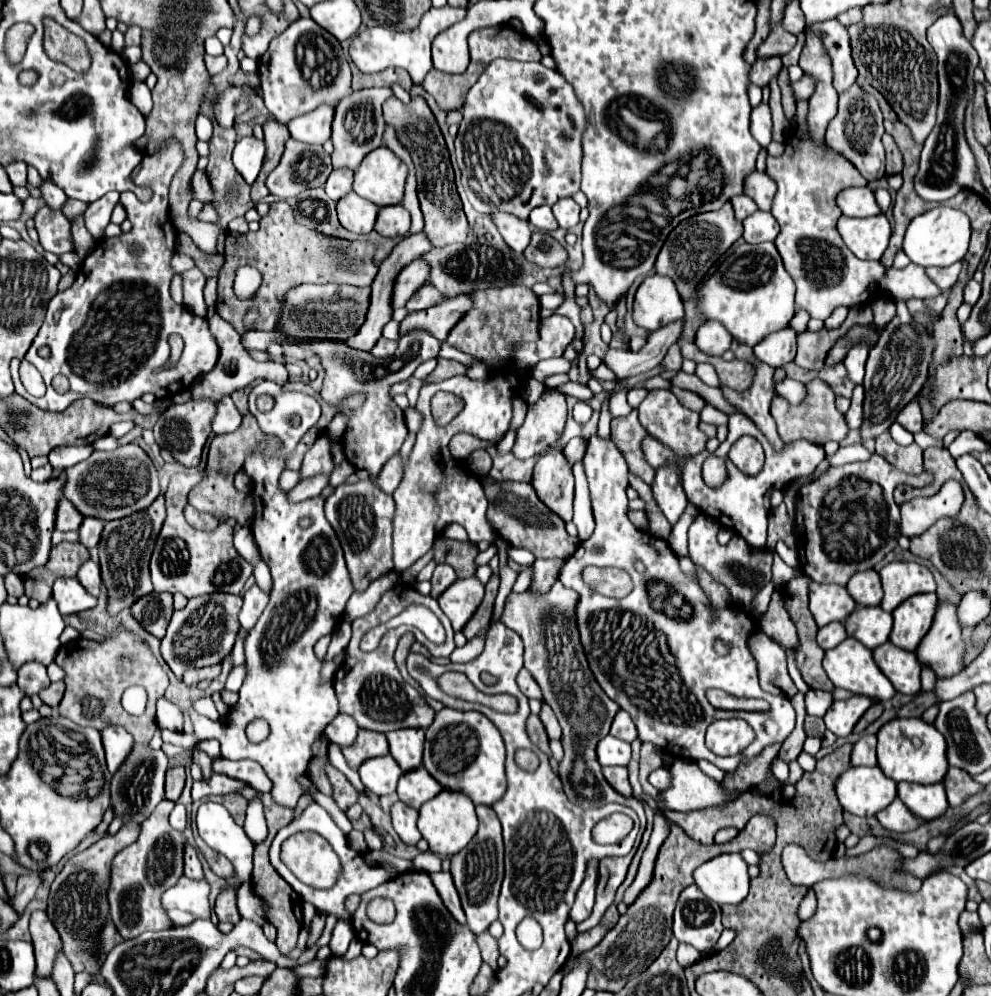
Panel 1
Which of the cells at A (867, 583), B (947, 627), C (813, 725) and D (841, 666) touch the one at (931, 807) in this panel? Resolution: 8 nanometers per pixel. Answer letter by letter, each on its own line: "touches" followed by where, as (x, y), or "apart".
A: apart
B: apart
C: apart
D: apart

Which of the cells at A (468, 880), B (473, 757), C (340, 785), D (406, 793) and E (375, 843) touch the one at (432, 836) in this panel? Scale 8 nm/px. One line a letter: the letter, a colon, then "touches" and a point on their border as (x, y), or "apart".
A: touches (474, 834)
B: touches (462, 793)
C: apart
D: touches (430, 798)
E: apart

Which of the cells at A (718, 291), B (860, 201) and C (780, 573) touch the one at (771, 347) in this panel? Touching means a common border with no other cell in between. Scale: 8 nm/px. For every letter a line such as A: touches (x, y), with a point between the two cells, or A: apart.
A: touches (768, 335)
B: apart
C: apart

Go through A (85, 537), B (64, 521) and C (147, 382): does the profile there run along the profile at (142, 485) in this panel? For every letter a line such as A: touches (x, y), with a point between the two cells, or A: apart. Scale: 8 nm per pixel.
A: touches (94, 517)
B: touches (73, 506)
C: apart

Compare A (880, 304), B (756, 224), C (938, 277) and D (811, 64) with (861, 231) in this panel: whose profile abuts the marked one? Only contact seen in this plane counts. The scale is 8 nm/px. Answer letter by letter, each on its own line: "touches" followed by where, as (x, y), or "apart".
A: apart
B: apart
C: apart
D: touches (848, 247)

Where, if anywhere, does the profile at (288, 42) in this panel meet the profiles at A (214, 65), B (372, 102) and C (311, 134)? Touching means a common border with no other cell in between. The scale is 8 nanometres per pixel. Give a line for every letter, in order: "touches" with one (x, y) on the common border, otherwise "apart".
A: apart
B: touches (344, 97)
C: touches (311, 111)

